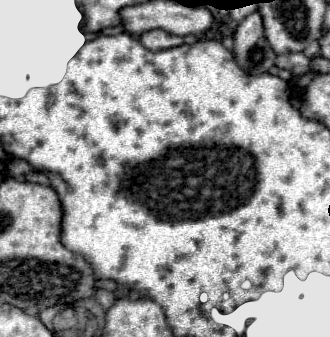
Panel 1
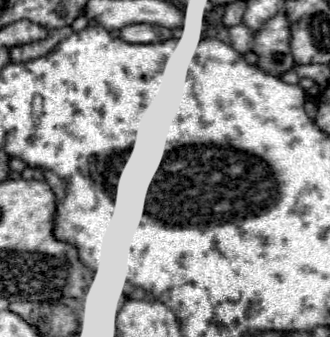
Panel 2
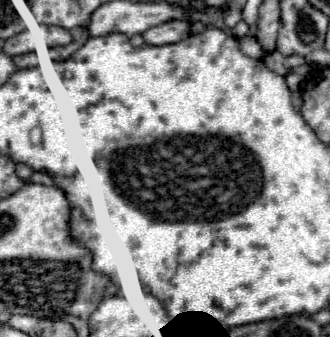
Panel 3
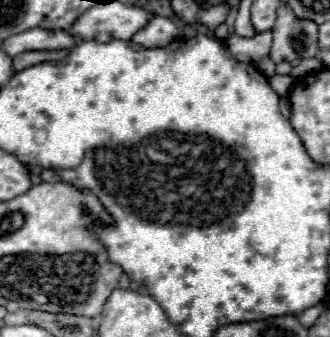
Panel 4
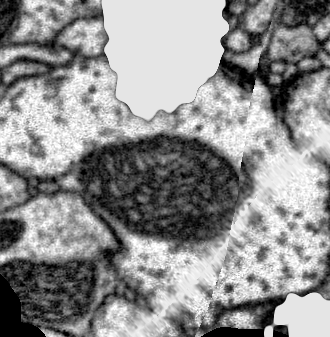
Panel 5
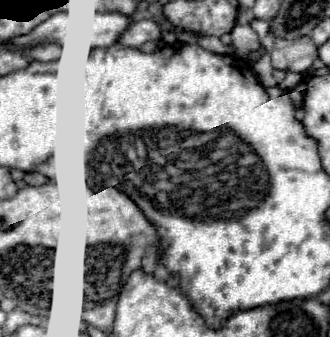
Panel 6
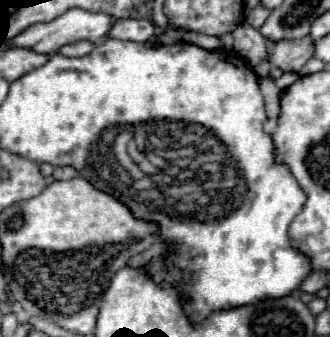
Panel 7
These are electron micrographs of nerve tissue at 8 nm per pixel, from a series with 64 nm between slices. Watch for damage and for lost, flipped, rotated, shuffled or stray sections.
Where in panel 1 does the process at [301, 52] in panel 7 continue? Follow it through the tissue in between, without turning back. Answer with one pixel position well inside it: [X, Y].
[293, 13]

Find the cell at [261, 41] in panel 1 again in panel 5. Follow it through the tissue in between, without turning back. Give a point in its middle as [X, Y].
[257, 19]

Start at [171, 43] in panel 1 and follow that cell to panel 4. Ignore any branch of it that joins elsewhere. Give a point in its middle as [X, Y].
[160, 32]

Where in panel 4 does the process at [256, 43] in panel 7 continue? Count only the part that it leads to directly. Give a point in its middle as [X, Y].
[243, 25]

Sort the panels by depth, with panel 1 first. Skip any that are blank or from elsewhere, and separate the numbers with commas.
1, 2, 3, 4, 5, 6, 7

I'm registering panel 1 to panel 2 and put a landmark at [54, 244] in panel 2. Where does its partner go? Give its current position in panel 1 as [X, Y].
[69, 249]

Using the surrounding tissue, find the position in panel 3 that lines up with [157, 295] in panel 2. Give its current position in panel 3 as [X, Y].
[150, 289]

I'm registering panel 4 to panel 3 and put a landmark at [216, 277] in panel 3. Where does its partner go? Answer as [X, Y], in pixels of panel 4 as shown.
[214, 278]

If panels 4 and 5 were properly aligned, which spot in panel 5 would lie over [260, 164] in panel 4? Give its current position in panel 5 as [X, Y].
[258, 162]

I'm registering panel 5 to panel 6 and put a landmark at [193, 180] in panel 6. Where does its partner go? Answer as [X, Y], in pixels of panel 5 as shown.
[172, 196]

